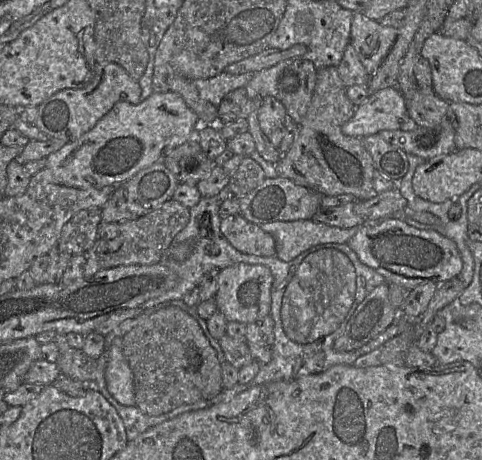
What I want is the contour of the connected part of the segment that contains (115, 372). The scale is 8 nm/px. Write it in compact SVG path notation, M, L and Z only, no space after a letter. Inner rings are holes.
M115 338L108 350L105 378L108 390L122 405L135 406L134 376L123 353L123 338Z

